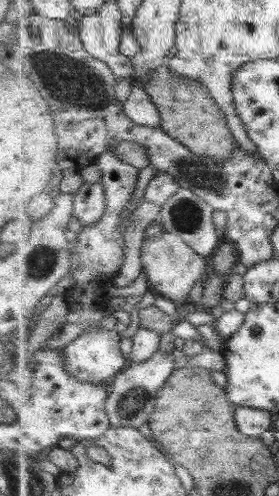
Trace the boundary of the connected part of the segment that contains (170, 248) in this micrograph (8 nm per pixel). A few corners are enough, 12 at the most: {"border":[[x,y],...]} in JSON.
{"border":[[166,231],[143,241],[154,292],[188,302],[209,258]]}

